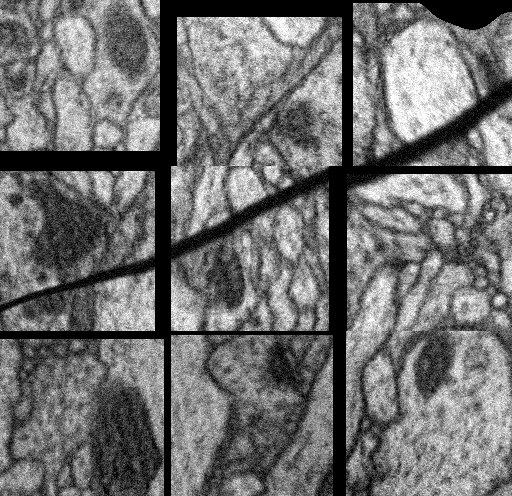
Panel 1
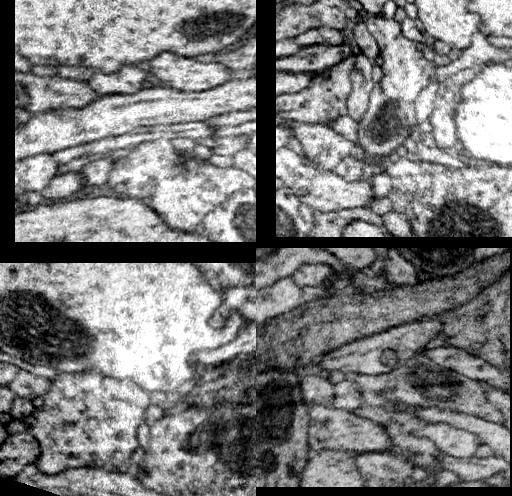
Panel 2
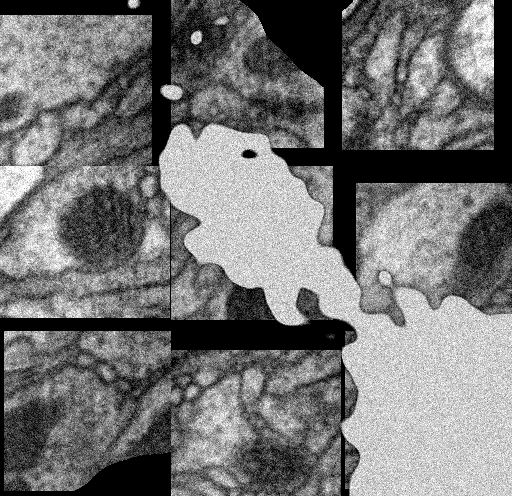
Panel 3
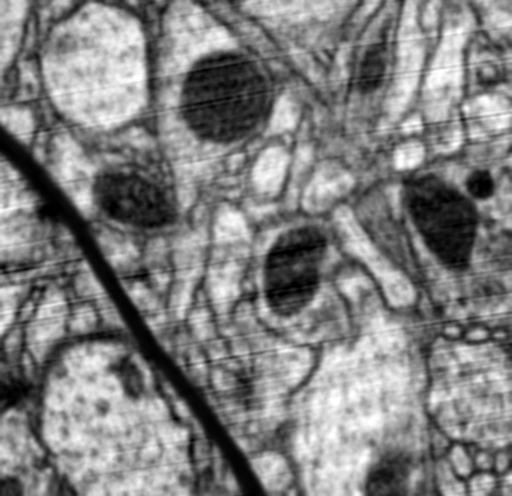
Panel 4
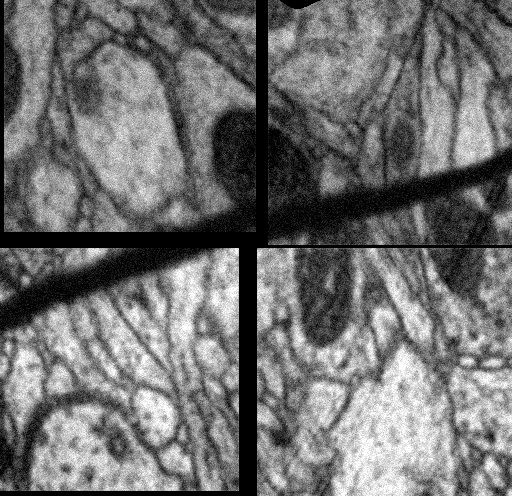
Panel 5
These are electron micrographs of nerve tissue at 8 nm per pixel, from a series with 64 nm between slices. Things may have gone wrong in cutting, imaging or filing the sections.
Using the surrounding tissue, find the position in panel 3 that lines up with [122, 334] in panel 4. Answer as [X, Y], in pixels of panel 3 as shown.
[489, 105]

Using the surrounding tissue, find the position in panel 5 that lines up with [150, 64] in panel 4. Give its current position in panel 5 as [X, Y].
[174, 118]

